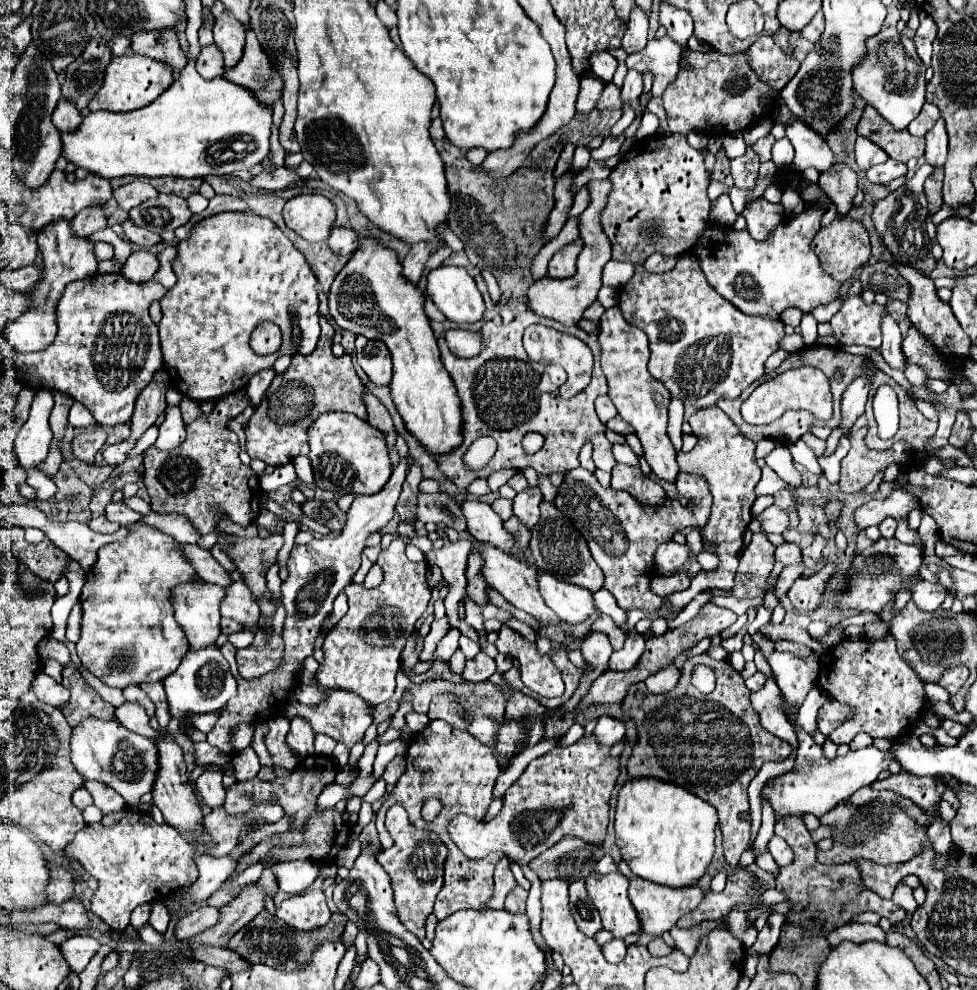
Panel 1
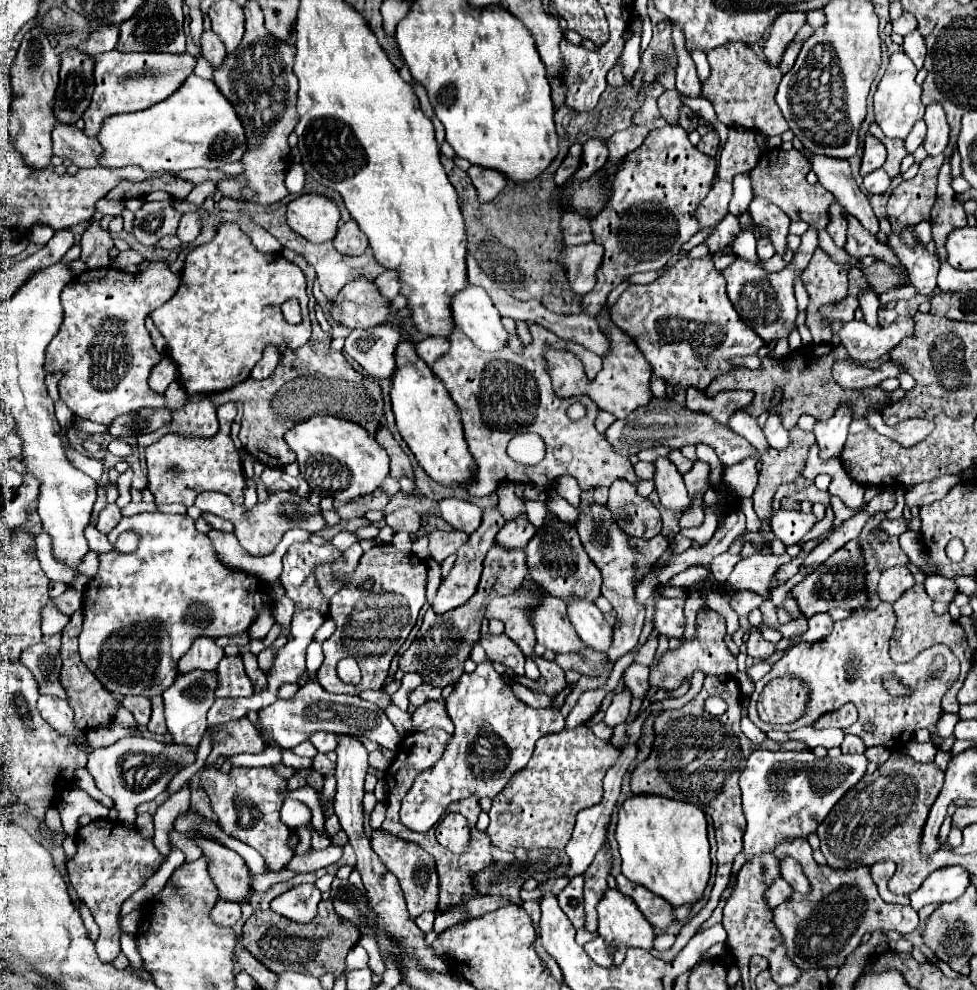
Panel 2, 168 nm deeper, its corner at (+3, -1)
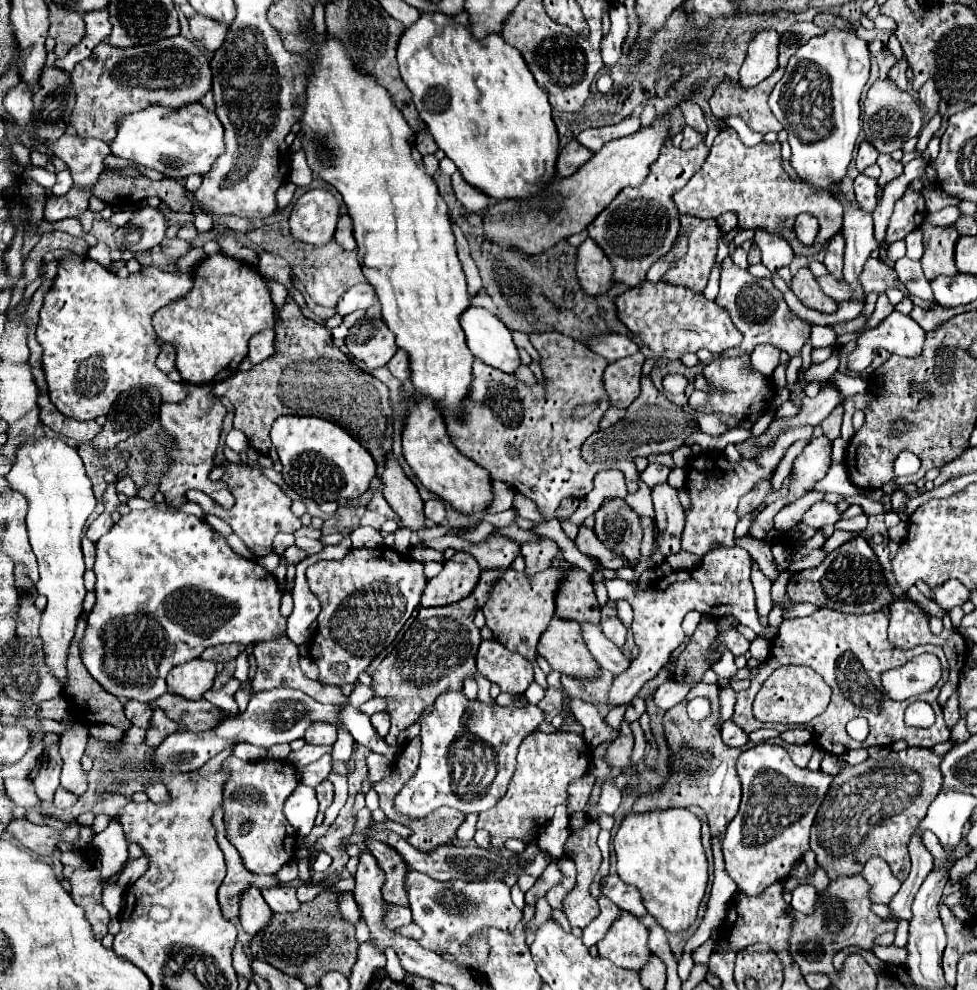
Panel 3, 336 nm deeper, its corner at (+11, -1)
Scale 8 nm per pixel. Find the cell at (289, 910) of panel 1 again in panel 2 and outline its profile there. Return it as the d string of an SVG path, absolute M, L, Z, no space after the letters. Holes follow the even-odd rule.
M298 885L272 899L270 909L298 923L310 923L320 903L320 891L316 885Z

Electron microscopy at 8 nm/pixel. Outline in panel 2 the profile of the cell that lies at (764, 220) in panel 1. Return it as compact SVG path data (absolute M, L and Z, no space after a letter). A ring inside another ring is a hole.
M760 237L758 239L758 257L760 259L770 259L774 255L774 245L768 237Z

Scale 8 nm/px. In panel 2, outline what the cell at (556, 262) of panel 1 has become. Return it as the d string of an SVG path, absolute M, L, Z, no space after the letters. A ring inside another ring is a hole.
M586 243L576 247L566 247L562 251L562 263L566 267L566 275L570 287L578 295L590 293L596 283L596 273L602 263L602 245Z

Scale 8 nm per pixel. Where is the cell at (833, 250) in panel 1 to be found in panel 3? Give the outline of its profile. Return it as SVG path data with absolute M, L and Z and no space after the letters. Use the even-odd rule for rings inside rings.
M802 267L794 275L790 289L810 309L816 309L816 311L822 311L822 313L834 313L836 311L836 301L830 299L828 295L824 295L814 273L808 267Z

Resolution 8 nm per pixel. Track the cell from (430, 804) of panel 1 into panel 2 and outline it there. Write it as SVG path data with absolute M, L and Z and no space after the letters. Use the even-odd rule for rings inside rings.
M492 663L478 665L474 673L464 673L446 699L454 733L446 751L430 771L422 771L402 799L400 821L412 831L428 831L438 823L450 803L470 795L494 799L510 777L526 767L534 753L534 743L546 733L558 733L566 721L556 709L532 709L522 703L494 671Z

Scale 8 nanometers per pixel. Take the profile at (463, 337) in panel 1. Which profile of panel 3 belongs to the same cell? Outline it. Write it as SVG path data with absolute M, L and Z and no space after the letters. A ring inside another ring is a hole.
M396 351L396 355L390 359L388 363L392 375L400 381L408 381L410 379L410 357L406 355L406 351Z

